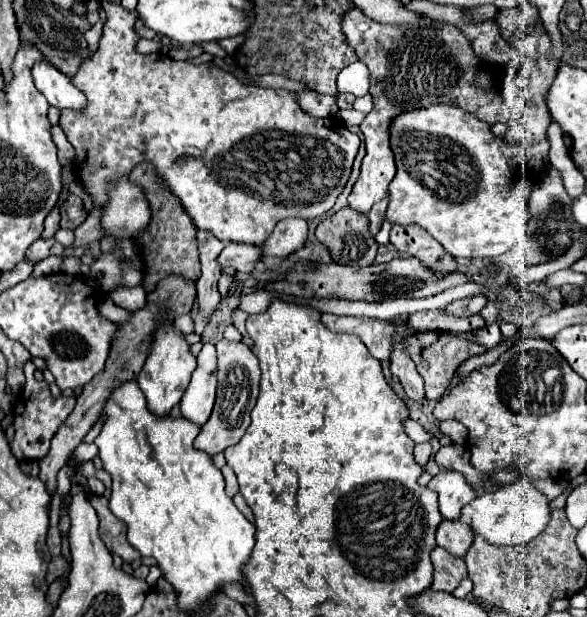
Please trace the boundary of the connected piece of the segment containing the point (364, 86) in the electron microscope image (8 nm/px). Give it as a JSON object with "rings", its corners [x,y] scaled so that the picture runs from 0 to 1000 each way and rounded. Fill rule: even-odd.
{"rings":[[[613,97],[589,107],[576,120],[576,149],[596,149],[603,156],[624,156],[630,143],[630,117]]]}

